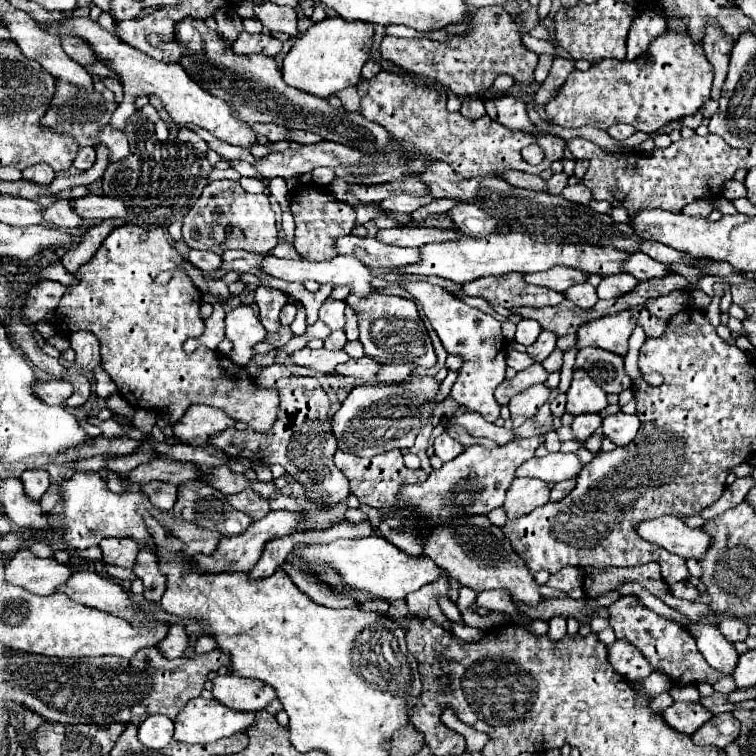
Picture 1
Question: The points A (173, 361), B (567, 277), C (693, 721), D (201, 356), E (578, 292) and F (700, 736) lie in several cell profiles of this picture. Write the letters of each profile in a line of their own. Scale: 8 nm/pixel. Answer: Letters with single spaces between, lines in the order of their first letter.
A D
B
C
E
F

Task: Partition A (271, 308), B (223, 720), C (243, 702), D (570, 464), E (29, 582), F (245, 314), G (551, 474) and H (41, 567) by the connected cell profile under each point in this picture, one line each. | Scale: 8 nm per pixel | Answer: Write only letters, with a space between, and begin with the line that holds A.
A
B
C
D G
E H
F

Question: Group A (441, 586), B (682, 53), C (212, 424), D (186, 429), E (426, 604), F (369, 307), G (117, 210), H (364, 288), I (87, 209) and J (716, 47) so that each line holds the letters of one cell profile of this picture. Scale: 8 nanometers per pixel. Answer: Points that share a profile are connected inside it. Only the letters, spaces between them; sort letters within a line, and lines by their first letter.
A E
B
C D
F
G I
H
J

